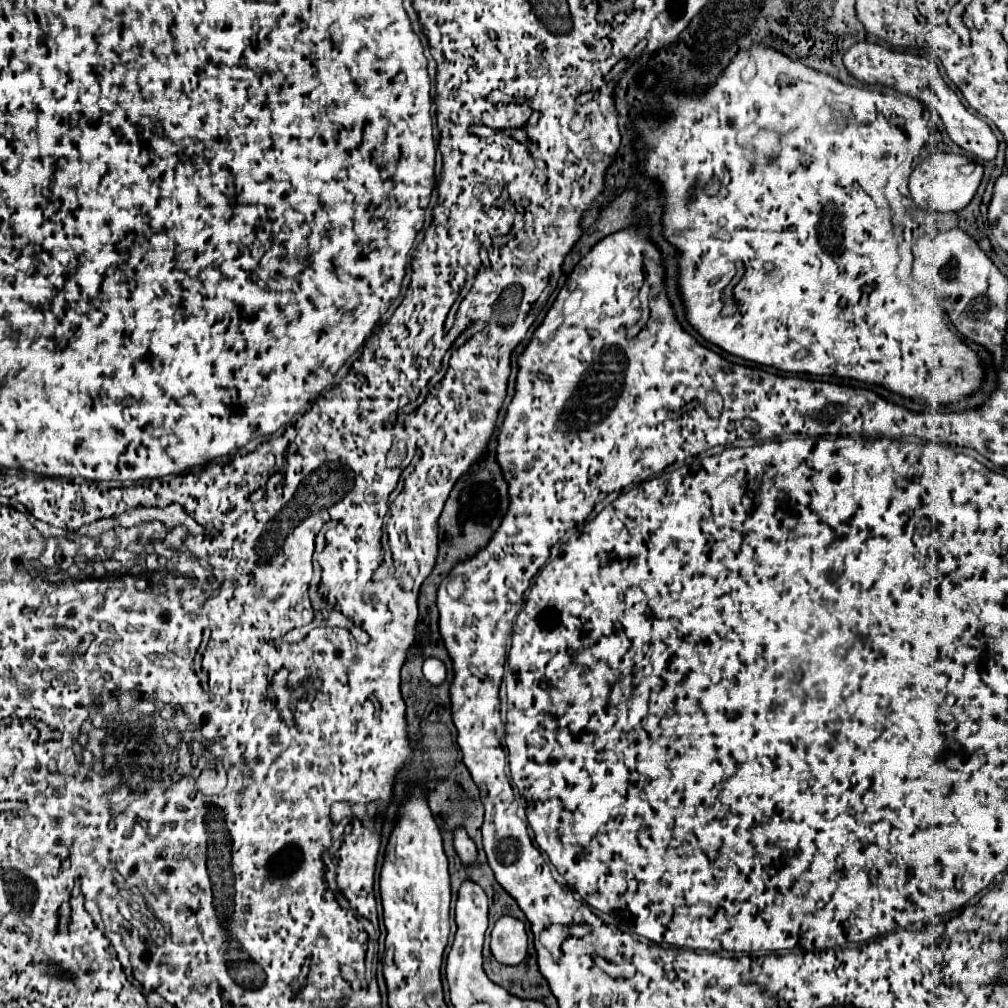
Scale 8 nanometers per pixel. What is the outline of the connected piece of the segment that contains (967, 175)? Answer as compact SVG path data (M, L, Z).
M935 153L929 159L925 159L909 177L909 191L915 201L919 201L919 191L921 185L927 189L927 205L935 211L961 211L963 207L969 205L973 199L979 183L983 177L983 167L981 163L965 157L965 155L953 155L953 153Z

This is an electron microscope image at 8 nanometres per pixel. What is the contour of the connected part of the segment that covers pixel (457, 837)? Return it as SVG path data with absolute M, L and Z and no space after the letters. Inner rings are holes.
M457 827L453 831L453 845L455 845L455 851L459 855L459 859L463 861L463 865L473 865L477 861L477 847L475 847L475 841L467 835L467 831L463 827Z

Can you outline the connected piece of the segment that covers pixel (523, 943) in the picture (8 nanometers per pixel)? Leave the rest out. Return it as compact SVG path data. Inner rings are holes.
M501 917L491 931L491 953L503 965L519 965L527 957L527 931L523 921Z

